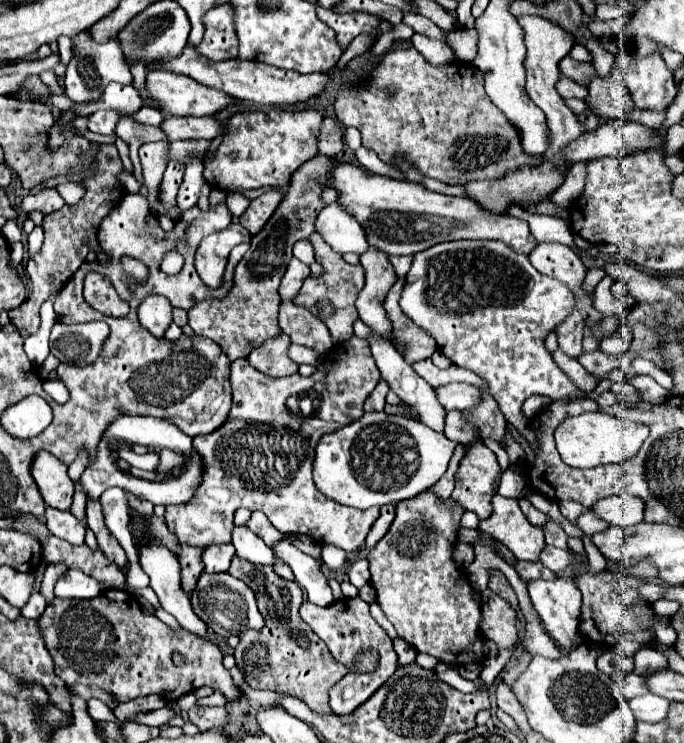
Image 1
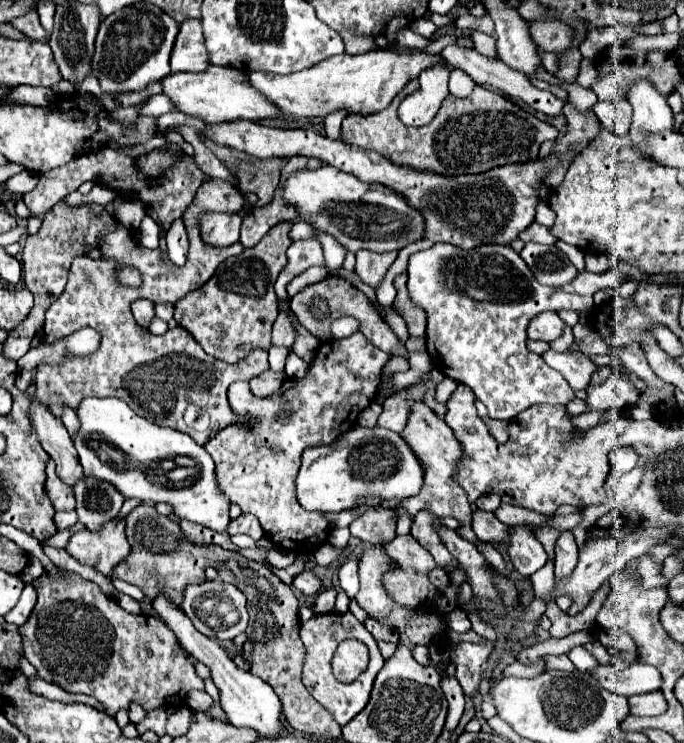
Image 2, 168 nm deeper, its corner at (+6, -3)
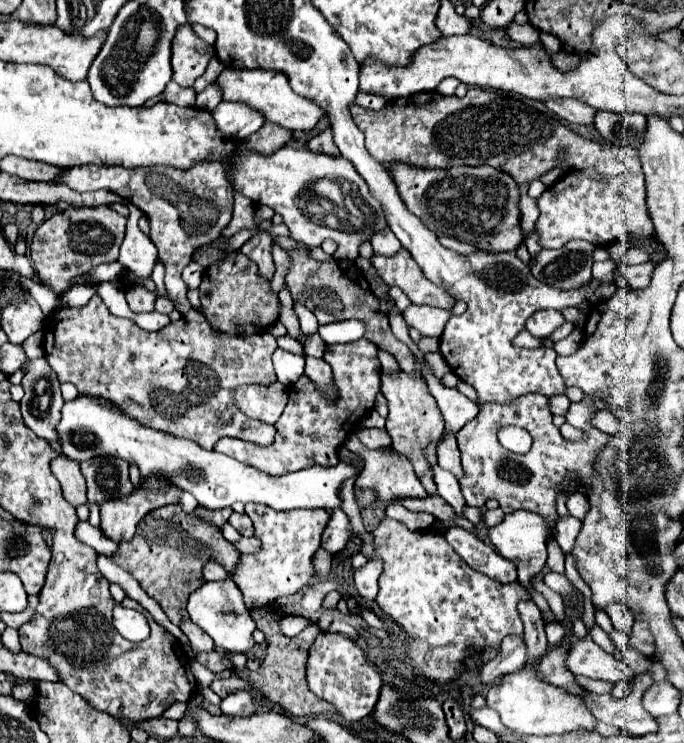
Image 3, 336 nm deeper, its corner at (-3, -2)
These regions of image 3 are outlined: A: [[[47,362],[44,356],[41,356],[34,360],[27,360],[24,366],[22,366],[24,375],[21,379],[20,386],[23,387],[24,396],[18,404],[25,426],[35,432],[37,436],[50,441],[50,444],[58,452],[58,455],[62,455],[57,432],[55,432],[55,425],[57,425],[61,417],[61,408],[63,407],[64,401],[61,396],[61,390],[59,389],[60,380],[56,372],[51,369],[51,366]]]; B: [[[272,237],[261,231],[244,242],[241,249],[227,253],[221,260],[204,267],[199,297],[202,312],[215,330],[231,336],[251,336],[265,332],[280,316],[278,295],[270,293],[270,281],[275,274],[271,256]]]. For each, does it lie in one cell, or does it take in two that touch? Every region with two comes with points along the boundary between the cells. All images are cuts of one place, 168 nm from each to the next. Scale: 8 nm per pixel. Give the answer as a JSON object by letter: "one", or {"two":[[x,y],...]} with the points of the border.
{"A":"one","B":{"two":[[238,251],[255,264],[257,273],[263,279],[269,281]]}}

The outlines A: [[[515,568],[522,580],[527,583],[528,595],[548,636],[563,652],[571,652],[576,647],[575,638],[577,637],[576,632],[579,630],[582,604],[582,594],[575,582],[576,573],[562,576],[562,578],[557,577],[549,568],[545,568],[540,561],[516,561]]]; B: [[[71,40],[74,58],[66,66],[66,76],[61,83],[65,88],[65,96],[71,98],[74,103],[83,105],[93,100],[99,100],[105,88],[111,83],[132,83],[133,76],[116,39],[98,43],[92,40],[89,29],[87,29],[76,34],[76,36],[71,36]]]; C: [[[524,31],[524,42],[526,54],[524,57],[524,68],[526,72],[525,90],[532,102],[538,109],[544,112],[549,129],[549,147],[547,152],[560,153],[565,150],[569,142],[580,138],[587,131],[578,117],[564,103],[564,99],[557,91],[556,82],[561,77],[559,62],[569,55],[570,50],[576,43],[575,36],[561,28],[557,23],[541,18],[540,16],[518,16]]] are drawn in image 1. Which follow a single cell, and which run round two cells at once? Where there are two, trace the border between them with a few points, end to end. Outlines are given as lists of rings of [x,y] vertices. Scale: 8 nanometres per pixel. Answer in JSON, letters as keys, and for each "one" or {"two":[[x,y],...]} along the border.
{"A":{"two":[[557,577],[551,579],[530,579],[527,583]]},"B":"one","C":"one"}

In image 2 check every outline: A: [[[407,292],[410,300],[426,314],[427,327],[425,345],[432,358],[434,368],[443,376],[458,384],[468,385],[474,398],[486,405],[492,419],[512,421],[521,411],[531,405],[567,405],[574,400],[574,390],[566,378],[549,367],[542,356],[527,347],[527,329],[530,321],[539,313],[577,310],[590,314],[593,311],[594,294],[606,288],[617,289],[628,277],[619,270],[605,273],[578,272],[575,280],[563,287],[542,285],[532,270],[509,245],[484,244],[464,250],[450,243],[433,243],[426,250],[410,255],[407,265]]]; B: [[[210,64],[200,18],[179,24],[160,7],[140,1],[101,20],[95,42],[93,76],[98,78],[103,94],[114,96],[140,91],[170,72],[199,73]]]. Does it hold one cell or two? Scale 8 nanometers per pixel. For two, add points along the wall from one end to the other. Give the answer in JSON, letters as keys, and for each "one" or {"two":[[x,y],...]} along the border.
{"A":"one","B":{"two":[[179,24],[169,58],[171,71]]}}

